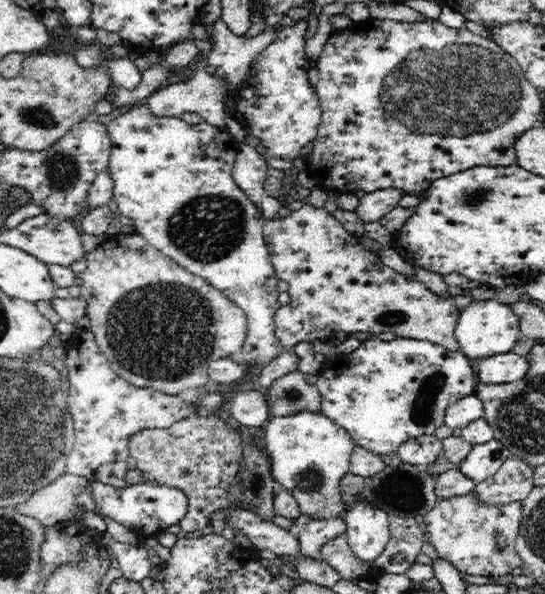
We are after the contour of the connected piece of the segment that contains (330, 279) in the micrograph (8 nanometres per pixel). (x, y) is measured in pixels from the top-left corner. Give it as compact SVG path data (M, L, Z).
M304 200L299 210L268 220L263 234L274 270L288 283L287 292L292 296L292 300L284 308L278 308L275 314L275 335L286 350L299 342L314 342L314 334L318 334L319 341L328 341L330 328L332 332L370 332L373 335L392 332L400 338L426 339L459 352L454 328L461 312L452 295L436 295L421 281L406 279L406 275L386 266L378 254L367 250L359 242L360 238L347 232L326 209L313 207Z

